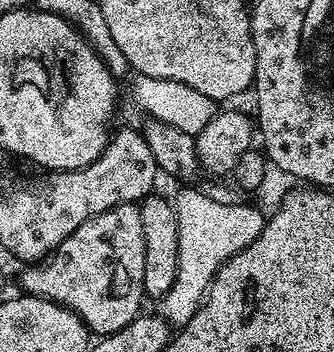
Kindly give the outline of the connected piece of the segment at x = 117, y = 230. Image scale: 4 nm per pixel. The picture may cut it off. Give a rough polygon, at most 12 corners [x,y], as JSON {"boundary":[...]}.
{"boundary":[[134,202],[81,224],[17,281],[95,336],[145,303]]}

